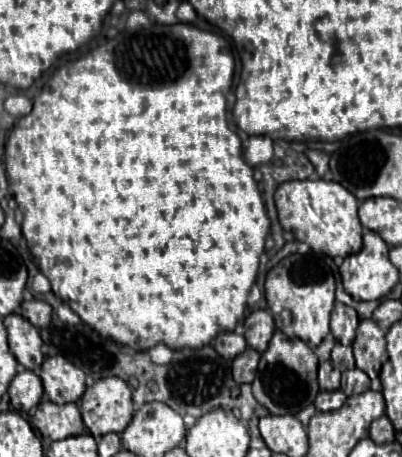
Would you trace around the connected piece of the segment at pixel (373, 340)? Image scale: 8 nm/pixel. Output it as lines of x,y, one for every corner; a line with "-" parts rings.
360,319
360,325
356,329
356,339
354,339
354,357
356,357
356,367
360,367
368,377
372,379
372,389
380,391
380,367
382,367
382,355
386,353
386,331
378,327
376,321
372,319

